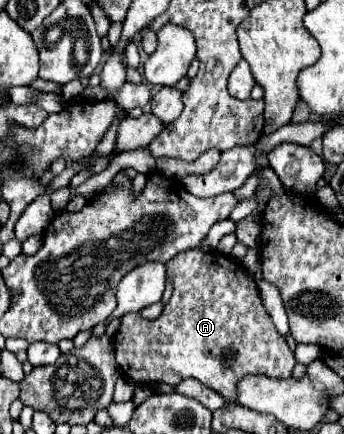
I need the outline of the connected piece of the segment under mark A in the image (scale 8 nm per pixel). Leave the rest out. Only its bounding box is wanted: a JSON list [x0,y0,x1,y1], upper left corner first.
[114,249,296,403]

